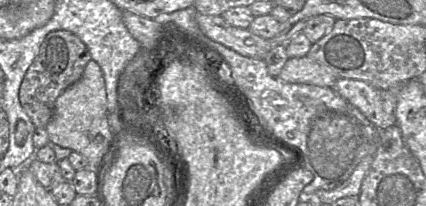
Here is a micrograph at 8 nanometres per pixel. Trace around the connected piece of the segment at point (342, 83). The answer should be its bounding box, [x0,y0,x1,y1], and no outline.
[332,78,396,129]

